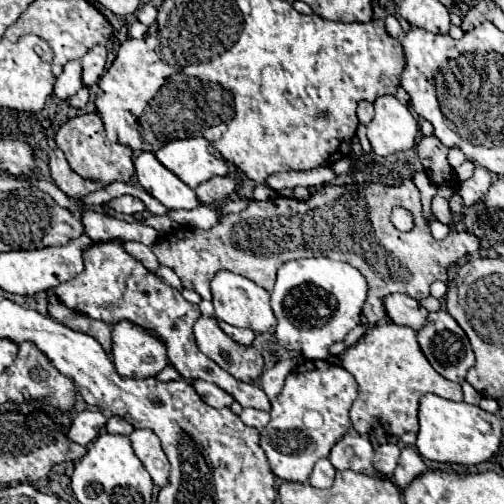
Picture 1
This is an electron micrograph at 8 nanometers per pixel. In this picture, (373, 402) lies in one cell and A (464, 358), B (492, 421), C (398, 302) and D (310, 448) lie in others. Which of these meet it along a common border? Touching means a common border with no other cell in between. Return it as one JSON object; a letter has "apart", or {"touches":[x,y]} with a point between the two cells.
{"A":{"touches":[431,364]},"B":{"touches":[433,394]},"C":{"touches":[400,324]},"D":{"touches":[355,397]}}

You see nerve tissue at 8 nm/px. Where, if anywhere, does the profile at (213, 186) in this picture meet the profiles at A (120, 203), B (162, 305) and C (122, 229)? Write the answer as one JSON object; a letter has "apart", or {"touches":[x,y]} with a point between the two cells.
{"A":"apart","B":"apart","C":"apart"}

